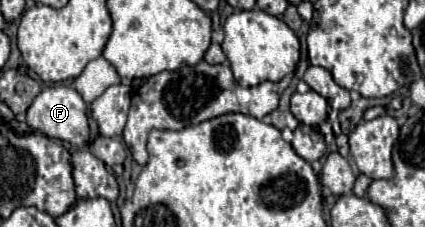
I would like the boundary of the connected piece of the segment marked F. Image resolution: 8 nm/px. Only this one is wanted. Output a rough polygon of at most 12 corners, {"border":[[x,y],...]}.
{"border":[[65,84],[45,86],[27,124],[53,140],[89,144],[87,104]]}

